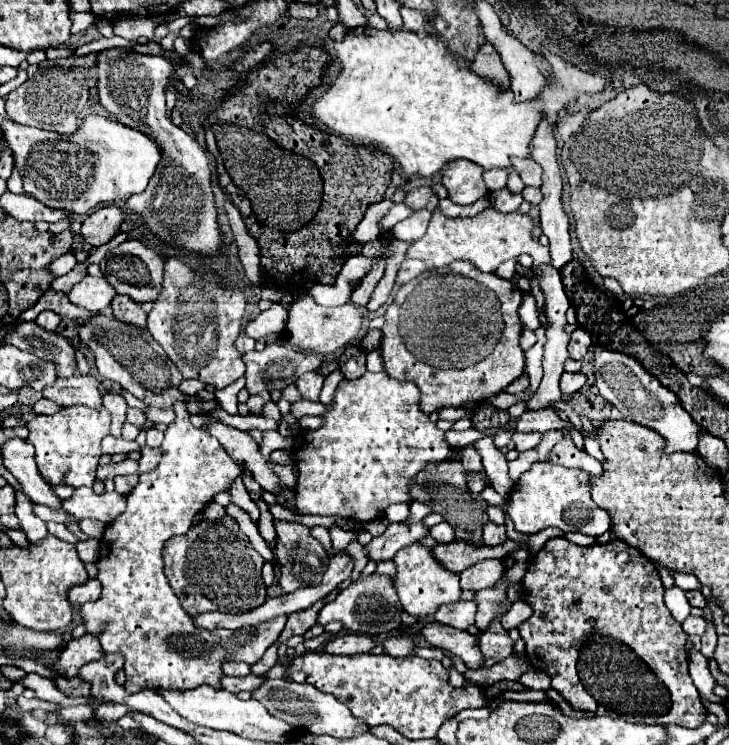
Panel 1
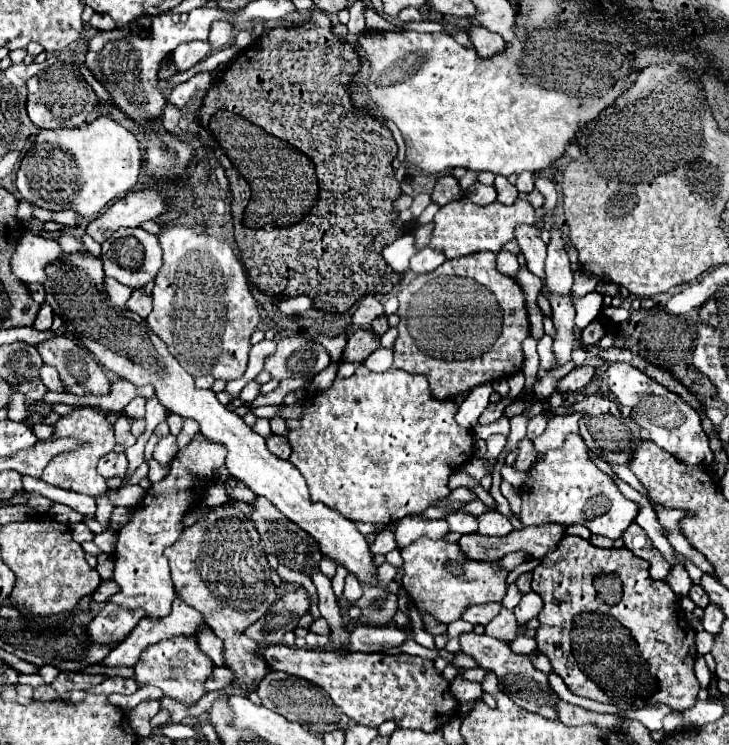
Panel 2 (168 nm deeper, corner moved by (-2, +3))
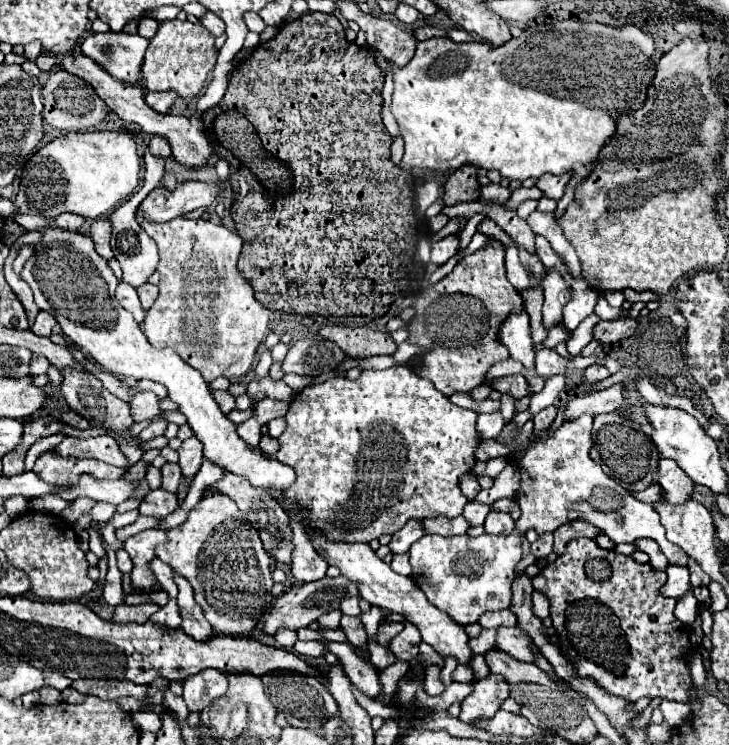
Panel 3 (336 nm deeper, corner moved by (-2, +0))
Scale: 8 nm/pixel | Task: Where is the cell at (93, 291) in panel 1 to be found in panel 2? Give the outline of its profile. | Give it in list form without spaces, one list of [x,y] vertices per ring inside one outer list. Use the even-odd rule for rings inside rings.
[[[105,278],[105,286],[107,286],[107,296],[109,296],[109,302],[113,304],[113,306],[125,306],[125,302],[127,302],[127,298],[131,296],[131,288],[127,288],[127,286],[123,286],[123,284],[119,284],[119,282],[115,282],[115,278]]]

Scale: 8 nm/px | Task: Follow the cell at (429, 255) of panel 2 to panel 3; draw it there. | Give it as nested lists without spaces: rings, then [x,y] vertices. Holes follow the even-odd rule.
[[[447,235],[447,237],[439,239],[433,245],[433,249],[431,249],[431,261],[437,263],[437,265],[443,265],[447,259],[451,259],[457,253],[459,253],[459,237]]]

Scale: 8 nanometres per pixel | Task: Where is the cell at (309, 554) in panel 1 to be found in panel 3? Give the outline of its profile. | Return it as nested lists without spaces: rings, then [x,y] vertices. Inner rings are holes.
[[[227,473],[223,475],[223,479],[219,479],[217,483],[213,483],[211,487],[207,489],[213,489],[221,495],[227,495],[231,497],[239,509],[243,511],[243,517],[259,531],[261,535],[261,541],[263,541],[263,547],[265,551],[275,557],[277,561],[281,563],[291,563],[291,549],[293,549],[293,543],[291,543],[291,527],[289,527],[289,517],[285,513],[285,509],[275,503],[275,499],[271,497],[271,493],[267,493],[265,489],[259,489],[259,487],[253,487],[251,483],[247,483],[245,477],[239,477],[239,475],[233,475],[233,473]]]

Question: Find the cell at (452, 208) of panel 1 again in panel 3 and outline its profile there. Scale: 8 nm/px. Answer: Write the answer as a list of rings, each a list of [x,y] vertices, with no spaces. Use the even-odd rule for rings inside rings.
[[[485,185],[485,187],[481,189],[479,201],[493,201],[493,203],[505,205],[509,197],[511,197],[511,189],[509,189],[509,187],[501,187],[501,185]]]

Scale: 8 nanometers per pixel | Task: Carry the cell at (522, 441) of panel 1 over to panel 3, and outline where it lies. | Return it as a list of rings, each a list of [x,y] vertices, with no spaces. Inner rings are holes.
[[[551,405],[551,407],[547,407],[547,409],[541,409],[541,411],[533,417],[533,421],[535,421],[535,431],[547,429],[547,427],[555,421],[555,417],[557,417],[557,407],[555,407],[555,405]]]

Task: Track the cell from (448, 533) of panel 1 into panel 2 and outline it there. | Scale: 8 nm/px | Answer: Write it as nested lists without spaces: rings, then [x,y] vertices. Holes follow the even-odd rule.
[[[457,512],[457,514],[449,514],[445,520],[447,520],[451,532],[459,532],[459,534],[477,532],[477,518],[471,516],[471,514]]]

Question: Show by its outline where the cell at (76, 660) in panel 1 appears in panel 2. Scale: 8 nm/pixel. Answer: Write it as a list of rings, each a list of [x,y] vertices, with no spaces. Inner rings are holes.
[[[107,604],[87,626],[89,642],[97,646],[115,646],[123,642],[123,638],[143,616],[143,610],[125,610],[117,604]]]

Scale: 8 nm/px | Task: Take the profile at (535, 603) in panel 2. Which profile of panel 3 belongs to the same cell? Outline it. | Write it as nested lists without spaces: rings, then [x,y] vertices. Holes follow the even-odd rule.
[[[533,591],[533,613],[539,617],[539,619],[545,619],[549,615],[549,601],[543,593],[539,591]]]

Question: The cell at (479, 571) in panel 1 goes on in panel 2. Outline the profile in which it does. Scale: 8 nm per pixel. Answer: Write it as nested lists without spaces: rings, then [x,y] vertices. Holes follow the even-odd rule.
[[[511,552],[511,554],[507,554],[503,560],[499,560],[497,566],[503,566],[503,570],[511,572],[511,570],[513,570],[515,566],[519,566],[523,560],[525,560],[525,554],[523,554],[523,552]]]

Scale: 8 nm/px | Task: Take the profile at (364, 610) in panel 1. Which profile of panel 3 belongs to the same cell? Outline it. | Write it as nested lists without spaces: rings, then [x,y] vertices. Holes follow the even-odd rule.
[[[409,553],[403,555],[393,555],[391,569],[399,575],[411,575],[411,565],[409,565]]]

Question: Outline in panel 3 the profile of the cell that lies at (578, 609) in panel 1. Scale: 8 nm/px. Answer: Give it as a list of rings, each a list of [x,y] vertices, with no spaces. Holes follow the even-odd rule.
[[[571,539],[565,553],[549,563],[537,577],[533,577],[533,587],[551,601],[551,619],[559,635],[559,645],[567,659],[571,659],[575,665],[577,675],[593,677],[597,685],[629,701],[637,701],[641,697],[655,699],[661,695],[669,701],[687,703],[691,687],[691,675],[685,661],[685,653],[691,649],[689,629],[673,615],[675,599],[661,595],[659,589],[665,581],[665,571],[655,571],[649,563],[641,565],[633,557],[601,549],[593,539]],[[597,561],[597,571],[589,573],[589,563]]]

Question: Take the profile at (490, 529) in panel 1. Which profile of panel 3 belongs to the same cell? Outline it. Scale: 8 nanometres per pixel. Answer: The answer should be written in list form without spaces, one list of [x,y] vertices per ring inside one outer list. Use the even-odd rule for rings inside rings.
[[[491,511],[485,519],[485,533],[491,535],[509,535],[515,527],[515,521],[511,519],[509,513],[501,513],[501,511]]]

